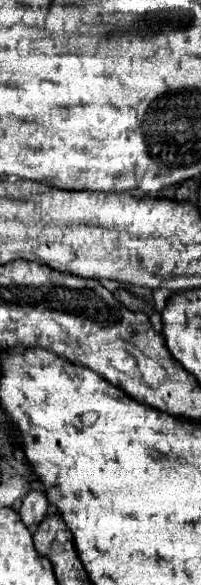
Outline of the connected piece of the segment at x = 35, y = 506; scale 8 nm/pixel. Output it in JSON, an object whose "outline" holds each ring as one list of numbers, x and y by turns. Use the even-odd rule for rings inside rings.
{"outline":[[31,490,31,492,23,498,19,516,21,516,23,524,25,524,29,530,35,530,35,528,41,524,41,520,45,518,47,508,49,508,49,502,47,502,45,492,41,492,41,490]]}

